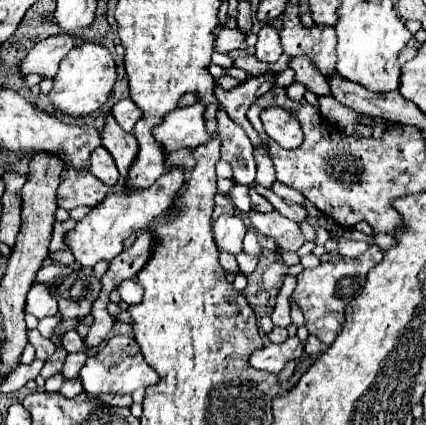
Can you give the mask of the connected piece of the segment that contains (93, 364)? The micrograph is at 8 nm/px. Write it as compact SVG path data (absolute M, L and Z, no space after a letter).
M114 336L94 356L90 356L86 360L86 364L80 370L80 380L82 380L82 386L84 386L86 394L98 396L98 394L108 394L108 392L132 394L138 388L156 386L160 382L160 376L156 374L154 368L150 368L146 364L144 356L140 354L138 342L134 338L130 338L130 336Z

